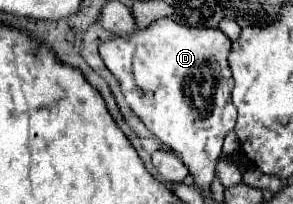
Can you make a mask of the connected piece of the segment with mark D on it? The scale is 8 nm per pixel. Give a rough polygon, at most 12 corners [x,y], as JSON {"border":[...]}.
{"border":[[220,30],[100,44],[128,106],[200,188],[236,126]]}

